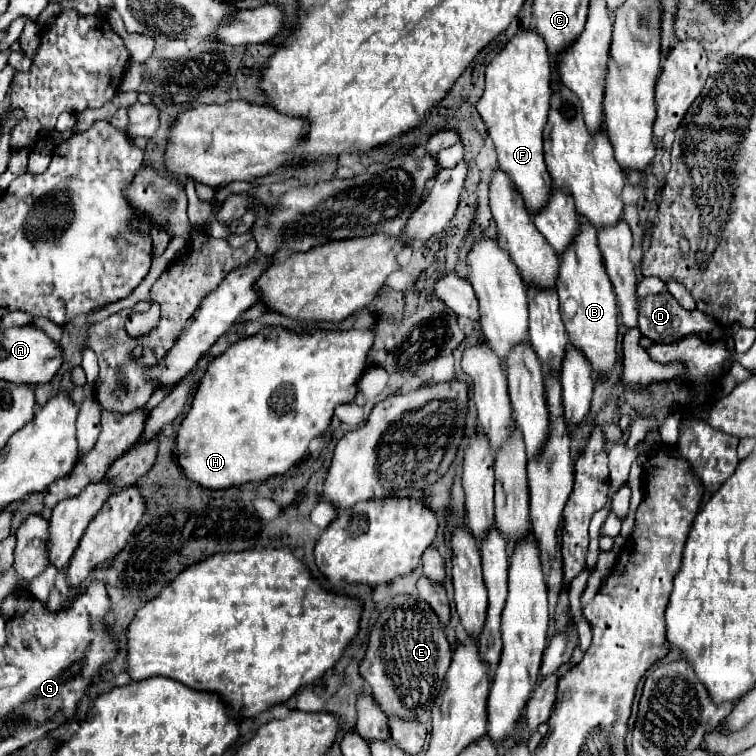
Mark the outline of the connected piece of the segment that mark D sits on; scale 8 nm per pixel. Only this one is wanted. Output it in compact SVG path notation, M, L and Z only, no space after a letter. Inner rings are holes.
M658 294L658 296L646 296L640 300L640 318L638 328L644 336L652 338L654 342L672 342L672 338L680 338L694 332L712 332L718 326L718 320L712 316L706 316L700 310L684 310L672 294Z

